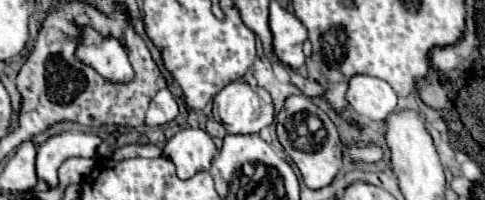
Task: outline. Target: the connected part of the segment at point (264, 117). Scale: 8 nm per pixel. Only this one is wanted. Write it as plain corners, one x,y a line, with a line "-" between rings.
234,81
214,97
212,115
232,135
254,135
274,121
274,105
266,89

